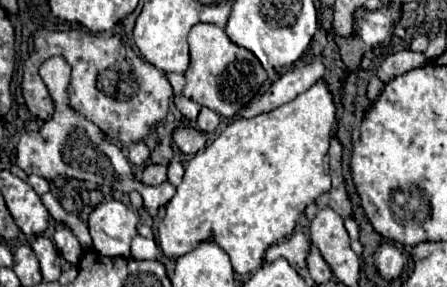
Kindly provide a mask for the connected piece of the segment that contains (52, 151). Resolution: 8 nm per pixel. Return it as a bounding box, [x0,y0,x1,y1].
[16,58,176,212]

